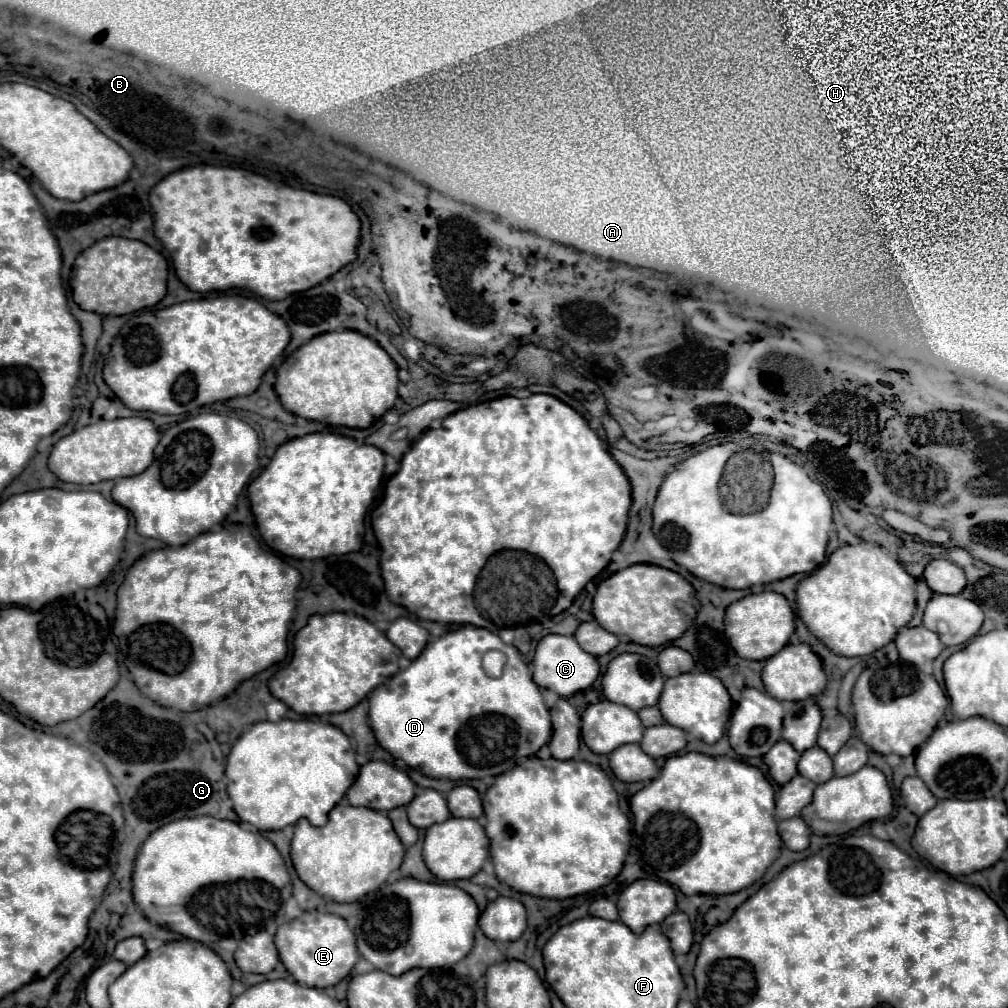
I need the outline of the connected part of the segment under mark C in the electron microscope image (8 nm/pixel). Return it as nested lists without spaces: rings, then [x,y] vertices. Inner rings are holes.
[[[549,634],[545,636],[535,650],[533,656],[533,680],[541,688],[553,690],[563,698],[569,698],[581,690],[589,690],[591,684],[599,676],[599,664],[597,658],[585,652],[573,636],[561,636],[561,634]]]

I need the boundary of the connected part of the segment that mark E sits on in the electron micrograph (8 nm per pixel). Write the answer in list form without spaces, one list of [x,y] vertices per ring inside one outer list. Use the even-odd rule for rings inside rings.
[[[303,912],[291,924],[283,924],[275,934],[275,946],[279,950],[281,962],[285,964],[287,972],[305,986],[313,988],[329,988],[339,984],[343,978],[349,976],[353,966],[359,960],[355,934],[349,924],[335,914],[323,912]]]

